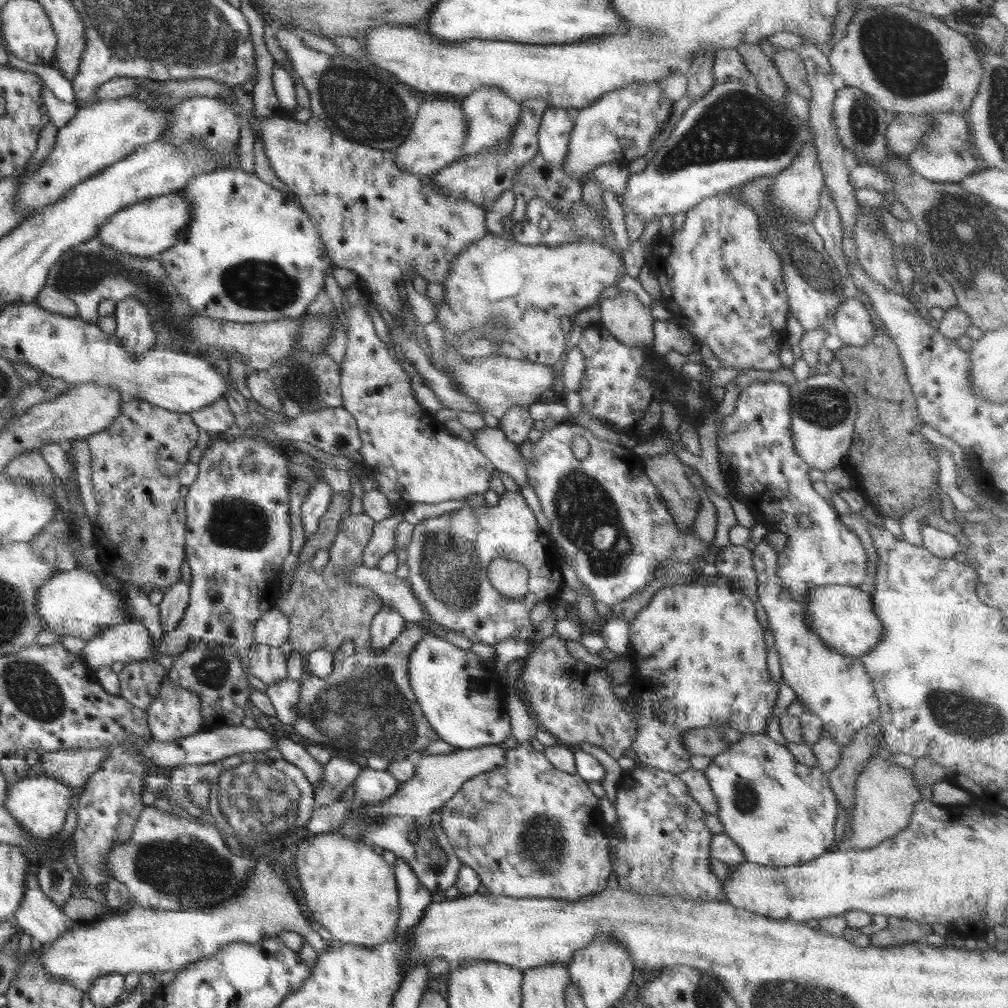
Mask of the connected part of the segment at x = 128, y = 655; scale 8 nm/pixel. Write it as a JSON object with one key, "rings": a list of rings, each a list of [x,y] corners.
{"rings":[[[140,619],[112,625],[94,639],[86,642],[81,657],[91,669],[113,662],[142,661],[153,654],[154,646],[147,627]]]}

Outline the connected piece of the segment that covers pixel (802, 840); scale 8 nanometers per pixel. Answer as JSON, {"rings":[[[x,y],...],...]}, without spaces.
{"rings":[[[745,734],[728,750],[712,757],[704,774],[718,803],[715,815],[722,823],[723,834],[736,842],[747,862],[774,867],[798,866],[828,853],[834,844],[838,808],[827,775],[816,767],[797,762],[785,745],[776,743],[767,734]]]}

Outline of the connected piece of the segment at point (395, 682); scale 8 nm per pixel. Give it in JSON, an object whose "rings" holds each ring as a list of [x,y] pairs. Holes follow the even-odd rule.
{"rings":[[[365,512],[341,519],[339,531],[328,548],[326,567],[318,574],[310,561],[300,563],[289,589],[273,604],[287,616],[290,625],[288,642],[303,662],[303,674],[297,680],[300,694],[294,730],[304,739],[309,738],[330,751],[333,757],[347,756],[364,768],[400,762],[439,739],[417,703],[407,674],[407,662],[413,648],[428,634],[434,635],[432,624],[424,621],[409,623],[393,644],[373,652],[371,622],[384,604],[377,592],[347,581],[347,572],[362,565],[361,556],[374,533],[374,523],[375,520]],[[320,649],[332,652],[334,656],[332,674],[324,678],[314,676],[308,668],[308,655]]]}

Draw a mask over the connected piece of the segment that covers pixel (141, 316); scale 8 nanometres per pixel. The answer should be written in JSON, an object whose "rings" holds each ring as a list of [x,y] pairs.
{"rings":[[[137,298],[117,301],[115,316],[117,327],[113,334],[132,358],[138,358],[140,354],[144,356],[144,353],[159,346],[151,325],[150,311]]]}

